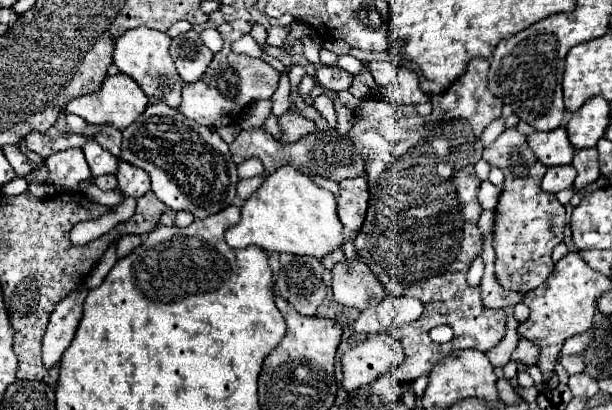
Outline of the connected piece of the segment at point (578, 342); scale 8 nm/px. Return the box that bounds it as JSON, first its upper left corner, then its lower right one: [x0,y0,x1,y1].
[561,330,593,354]

